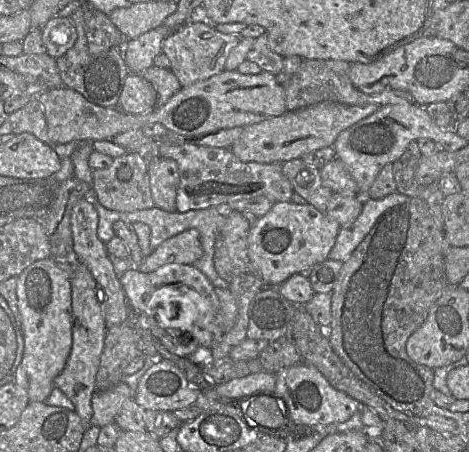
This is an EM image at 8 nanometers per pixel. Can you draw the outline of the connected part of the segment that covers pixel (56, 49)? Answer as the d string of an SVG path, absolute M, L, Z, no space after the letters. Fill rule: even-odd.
M54 16L40 29L46 53L55 59L72 48L77 39L75 27L69 17Z

